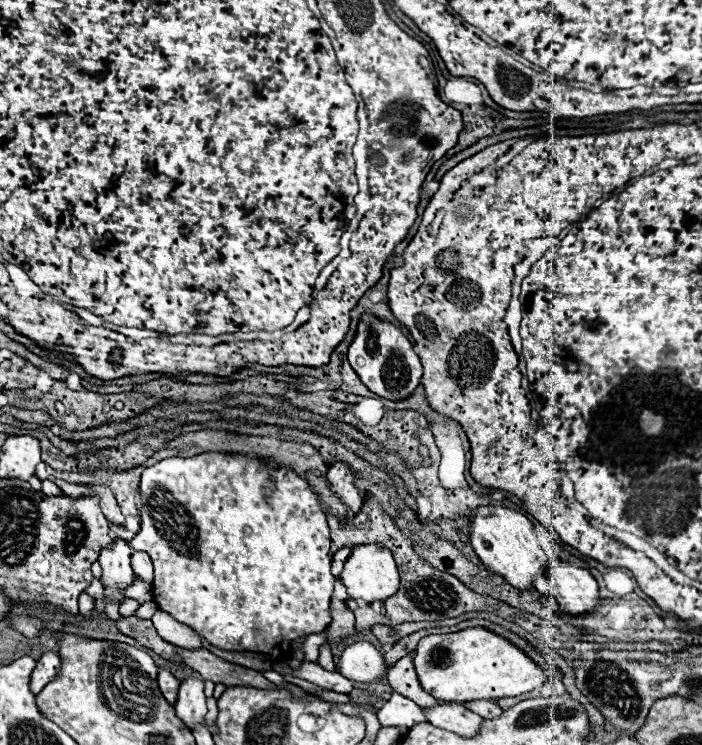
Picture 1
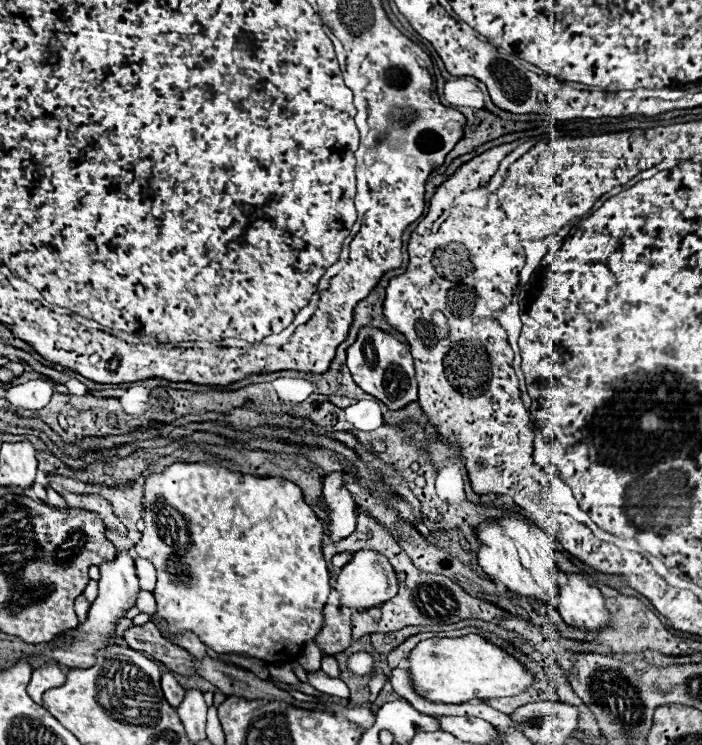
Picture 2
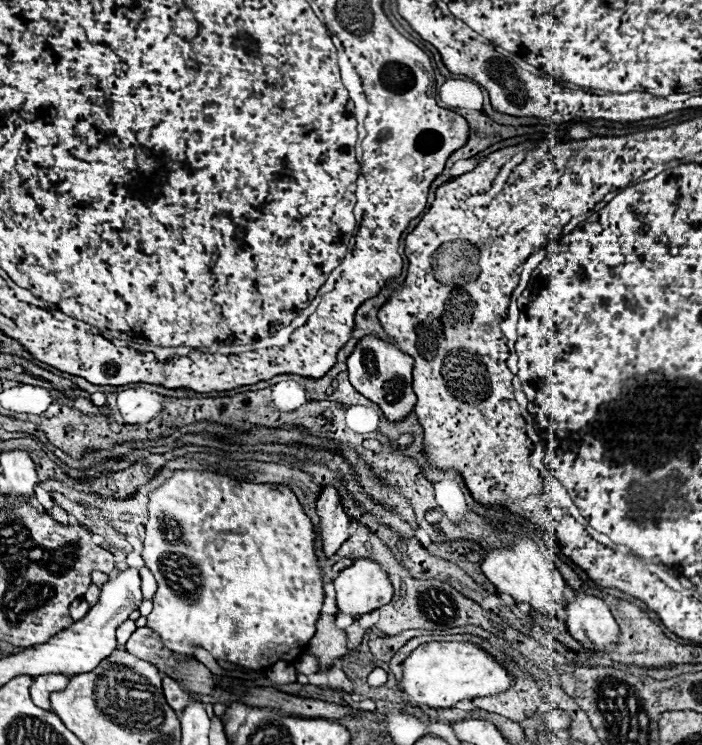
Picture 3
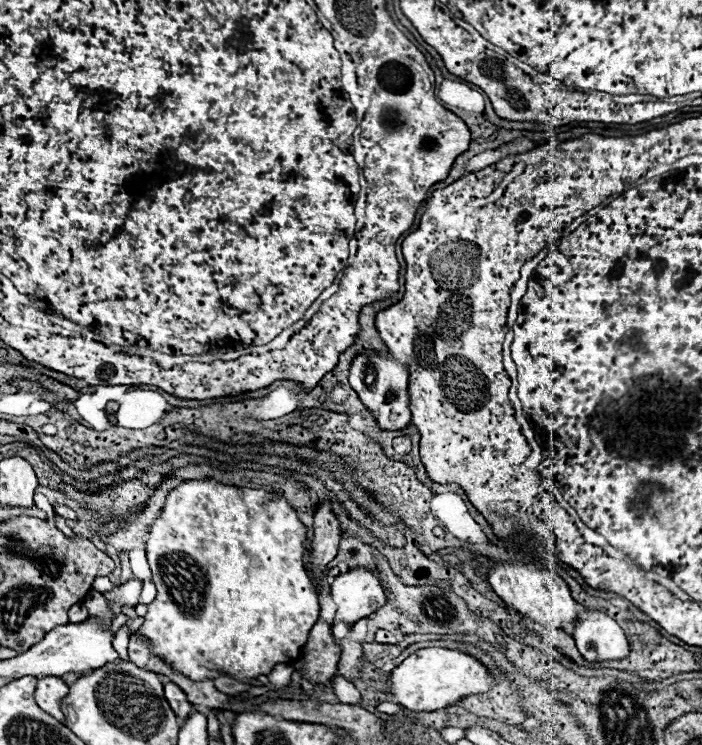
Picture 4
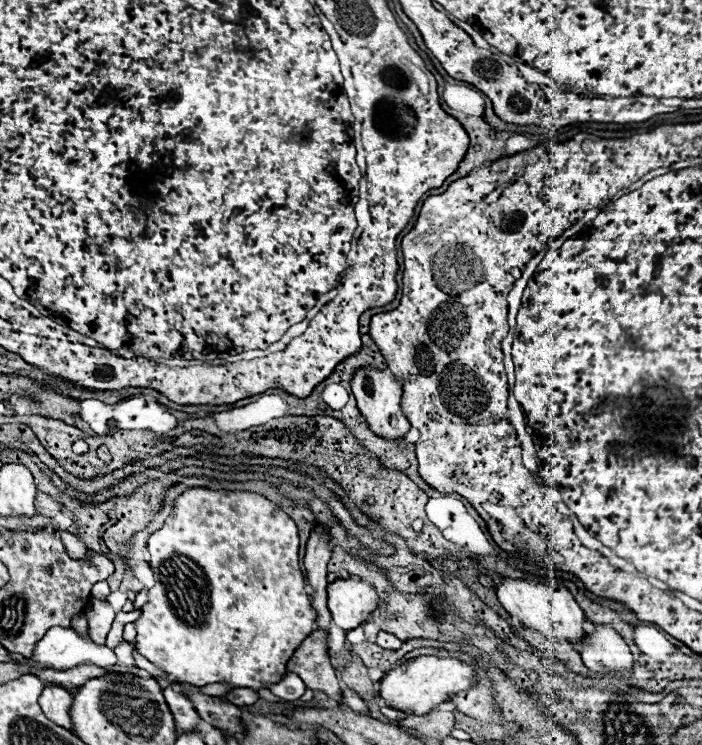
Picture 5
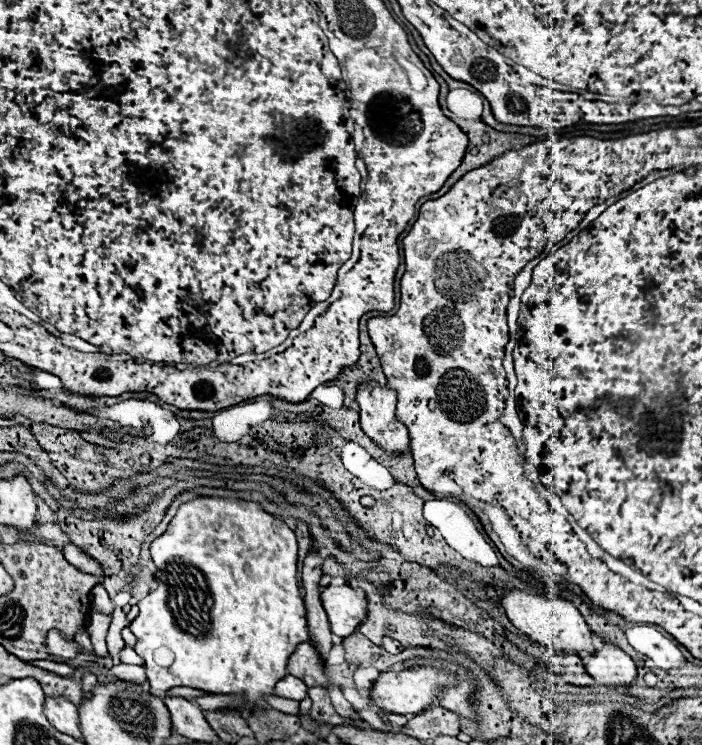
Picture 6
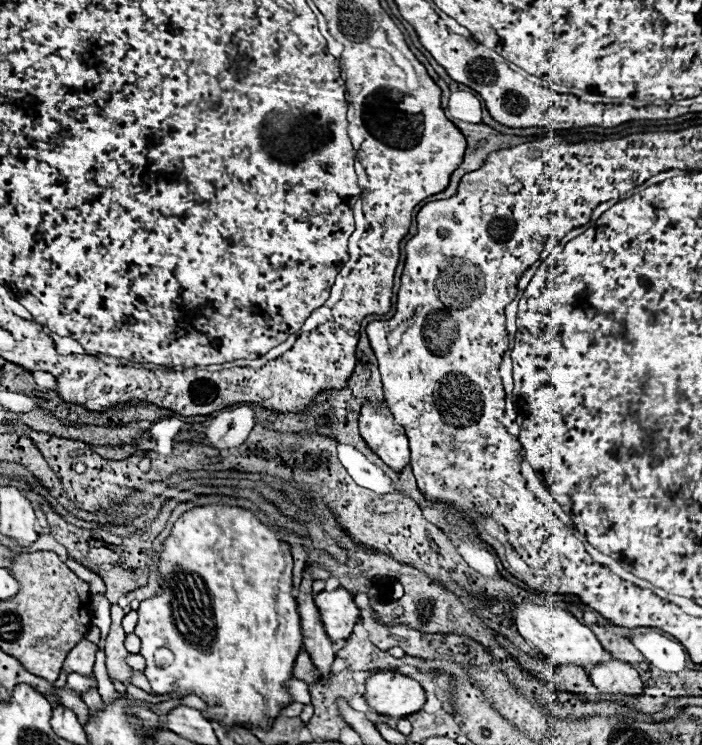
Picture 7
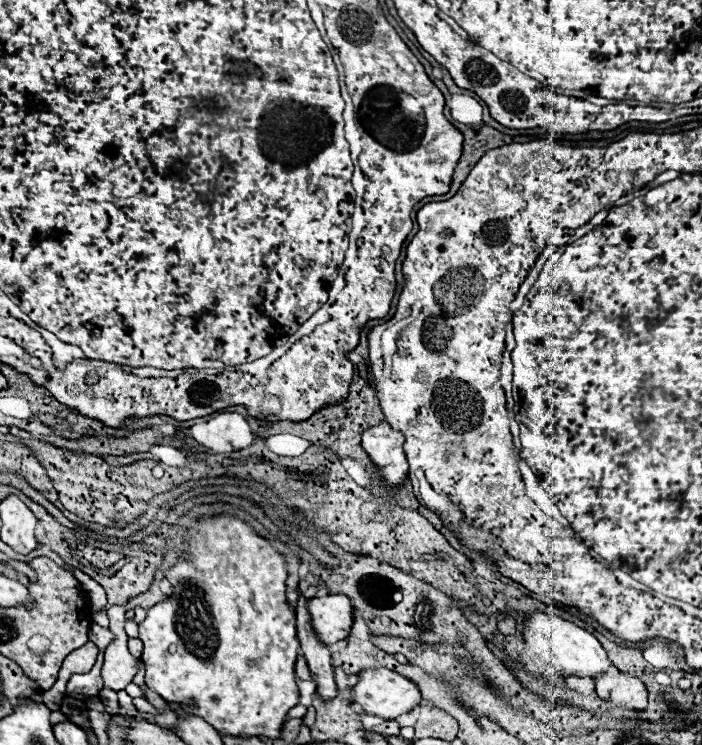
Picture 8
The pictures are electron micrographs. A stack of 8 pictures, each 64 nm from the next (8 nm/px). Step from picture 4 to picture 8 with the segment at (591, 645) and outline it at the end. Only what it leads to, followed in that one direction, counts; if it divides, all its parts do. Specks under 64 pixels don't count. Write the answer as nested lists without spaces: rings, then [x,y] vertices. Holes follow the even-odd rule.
[[[608,668],[596,680],[596,692],[600,698],[612,702],[612,706],[644,710],[646,708],[646,686],[636,678],[618,668]]]

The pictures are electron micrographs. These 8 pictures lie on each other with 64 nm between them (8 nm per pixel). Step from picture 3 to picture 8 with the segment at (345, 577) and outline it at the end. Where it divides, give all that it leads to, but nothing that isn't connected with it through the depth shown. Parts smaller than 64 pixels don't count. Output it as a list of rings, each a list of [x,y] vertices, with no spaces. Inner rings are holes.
[[[326,594],[308,600],[308,610],[312,616],[312,624],[316,634],[324,644],[334,644],[338,640],[348,638],[354,616],[350,598],[344,594]]]

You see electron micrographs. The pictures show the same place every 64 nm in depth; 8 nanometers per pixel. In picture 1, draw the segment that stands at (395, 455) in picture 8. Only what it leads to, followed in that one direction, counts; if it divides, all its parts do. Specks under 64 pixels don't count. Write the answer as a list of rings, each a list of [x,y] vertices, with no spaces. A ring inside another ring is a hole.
[[[374,314],[360,316],[356,336],[352,338],[352,344],[348,348],[348,362],[372,392],[388,400],[402,400],[410,396],[422,378],[420,358],[416,356],[404,328],[382,322]]]

